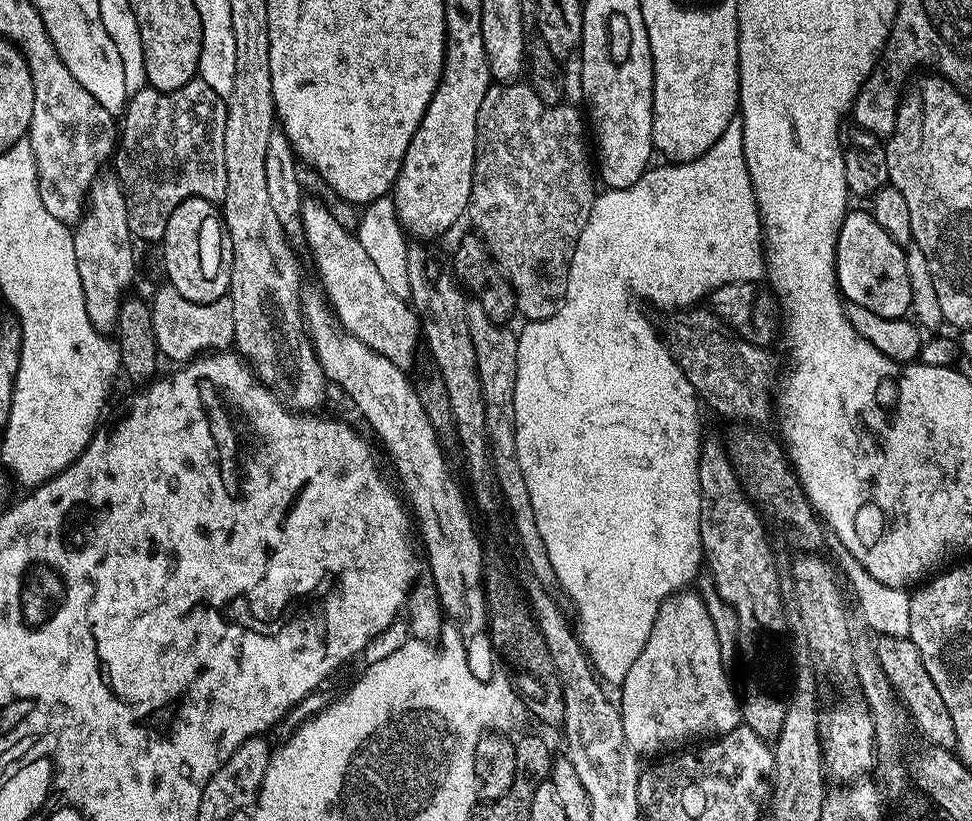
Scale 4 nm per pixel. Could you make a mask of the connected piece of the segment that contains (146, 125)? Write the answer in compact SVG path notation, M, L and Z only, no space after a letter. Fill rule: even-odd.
M199 78L191 80L189 84L173 92L159 92L156 88L146 86L141 92L131 93L122 113L122 121L124 120L124 126L122 122L122 148L124 144L125 150L128 151L128 165L124 168L124 176L122 175L120 180L120 188L124 191L124 201L126 202L126 222L137 241L163 241L166 234L166 222L170 218L170 214L174 214L174 210L178 210L178 206L190 198L202 198L213 202L221 202L226 198L225 133L227 110L228 105L222 97L214 90L210 90L210 86L206 86L206 82Z

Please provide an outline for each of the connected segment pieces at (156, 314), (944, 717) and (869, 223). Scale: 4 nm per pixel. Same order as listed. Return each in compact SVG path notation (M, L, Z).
M163 287L150 296L156 350L161 357L169 356L172 360L180 360L176 362L187 362L201 354L225 351L233 345L234 302L231 295L199 304L190 302L190 298L182 298L174 287Z
M881 636L876 639L876 660L880 663L879 671L886 678L895 680L895 684L904 696L900 704L912 715L912 720L924 731L924 736L936 746L948 746L956 740L956 731L952 721L948 719L948 711L942 702L942 696L930 682L930 674L926 674L926 666L914 646L914 642L902 636Z
M851 209L844 215L836 238L836 279L841 295L851 304L860 305L884 318L903 319L912 306L910 278L906 270L904 248L884 231L869 211Z

